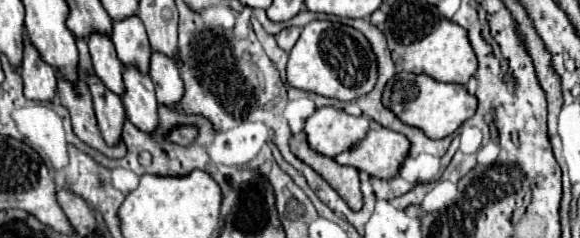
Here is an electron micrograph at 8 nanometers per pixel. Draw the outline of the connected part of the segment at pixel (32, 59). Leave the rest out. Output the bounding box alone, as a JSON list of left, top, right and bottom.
[21,39,57,101]

